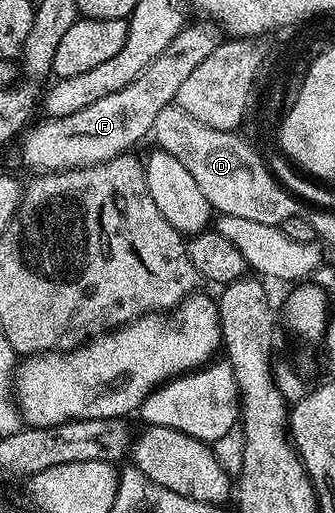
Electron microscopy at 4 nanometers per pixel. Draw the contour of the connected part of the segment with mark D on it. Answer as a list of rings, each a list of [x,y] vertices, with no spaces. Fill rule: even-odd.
[[[173,102],[164,109],[160,109],[160,113],[156,117],[156,121],[154,122],[152,139],[155,139],[155,141],[158,142],[155,143],[157,150],[172,153],[172,157],[176,157],[176,161],[182,162],[184,169],[188,169],[188,173],[192,173],[192,178],[196,180],[196,185],[200,185],[200,190],[204,192],[204,197],[208,197],[211,208],[213,208],[213,210],[217,212],[218,215],[244,217],[245,219],[247,219],[247,221],[260,221],[260,225],[272,225],[273,227],[281,227],[284,221],[288,221],[288,217],[299,214],[300,207],[298,207],[297,201],[294,200],[293,197],[290,196],[289,193],[286,192],[285,189],[282,188],[276,180],[274,180],[274,175],[269,171],[268,168],[266,168],[265,161],[262,160],[261,157],[258,156],[257,153],[254,152],[253,149],[250,148],[249,145],[246,144],[240,136],[238,136],[238,133],[235,133],[234,131],[221,131],[220,129],[216,129],[212,125],[204,125],[200,121],[196,121],[196,117],[192,117],[192,113],[188,113],[187,111],[185,111],[185,109],[178,106],[177,102]]]

